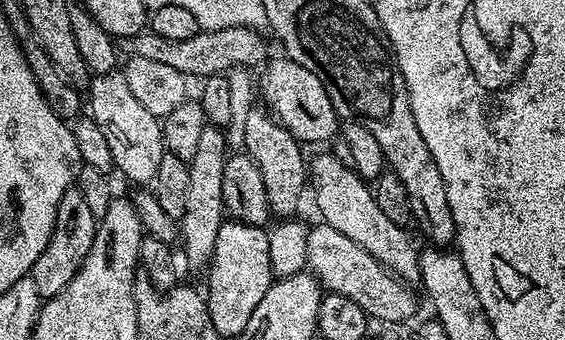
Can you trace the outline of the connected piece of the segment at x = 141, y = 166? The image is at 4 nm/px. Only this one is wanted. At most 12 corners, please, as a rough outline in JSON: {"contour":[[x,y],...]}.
{"contour":[[123,72],[94,75],[88,115],[115,168],[149,184],[167,154],[162,124]]}

